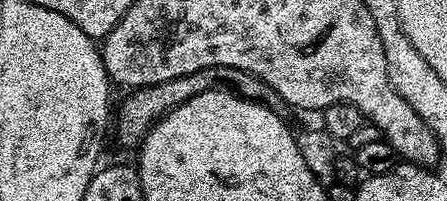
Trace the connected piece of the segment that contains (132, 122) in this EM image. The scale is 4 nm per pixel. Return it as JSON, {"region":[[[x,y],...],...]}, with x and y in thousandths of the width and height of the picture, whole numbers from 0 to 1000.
{"region":[[[506,323],[443,343],[416,383],[389,383],[380,403],[362,403],[353,423],[306,433],[268,512],[268,557],[255,572],[255,652],[260,692],[277,731],[311,736],[331,672],[331,647],[347,622],[367,572],[380,567],[398,522],[425,502],[425,483],[443,483],[443,463],[463,453],[519,453],[546,493],[588,498],[595,438],[573,373],[550,363],[541,343],[523,343]]]}

